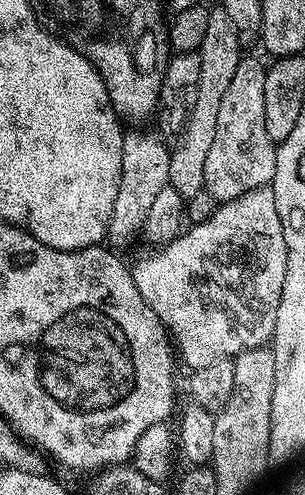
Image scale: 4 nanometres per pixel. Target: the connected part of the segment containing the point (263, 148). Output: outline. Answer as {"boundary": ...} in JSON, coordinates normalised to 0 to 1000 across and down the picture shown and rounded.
{"boundary":[[[803,111],[780,125],[780,141],[767,141],[767,158],[754,166],[741,190],[728,190],[728,214],[715,220],[715,255],[702,263],[702,289],[689,293],[689,311],[675,311],[675,360],[669,362],[669,378],[682,390],[695,394],[711,408],[764,404],[793,392],[807,392],[836,380],[859,380],[889,374],[898,360],[898,343],[905,341],[905,303],[908,293],[885,279],[885,271],[872,271],[872,129],[869,123],[836,121],[833,115]]]}

